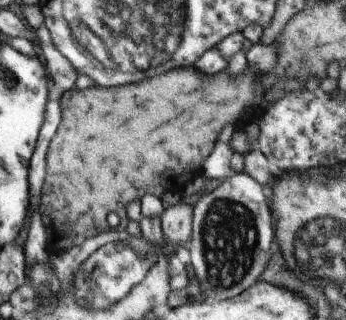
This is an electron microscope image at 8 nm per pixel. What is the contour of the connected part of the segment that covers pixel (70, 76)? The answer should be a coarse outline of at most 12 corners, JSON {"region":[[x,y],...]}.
{"region":[[44,22],[35,33],[50,78],[63,92],[78,73],[54,48]]}

